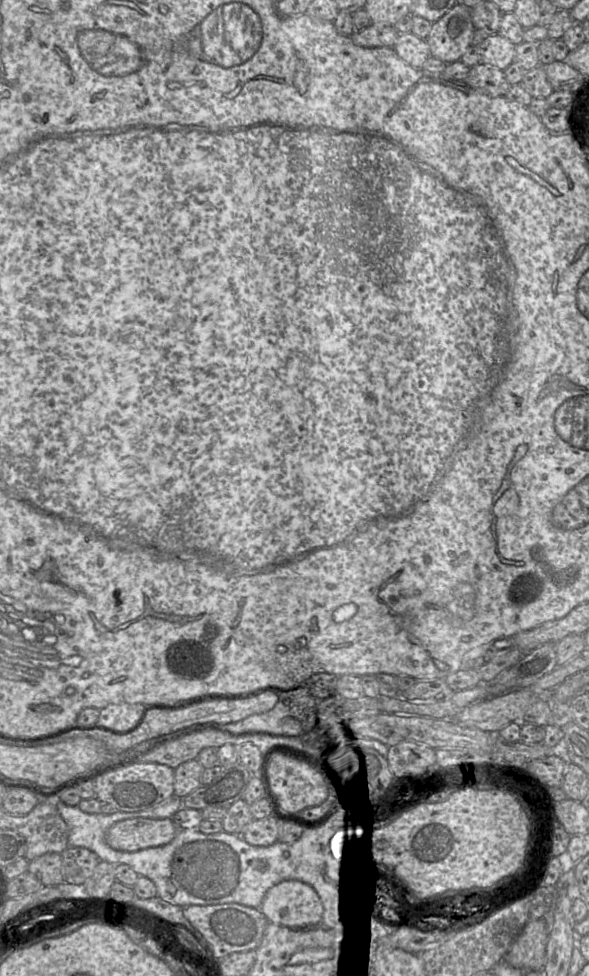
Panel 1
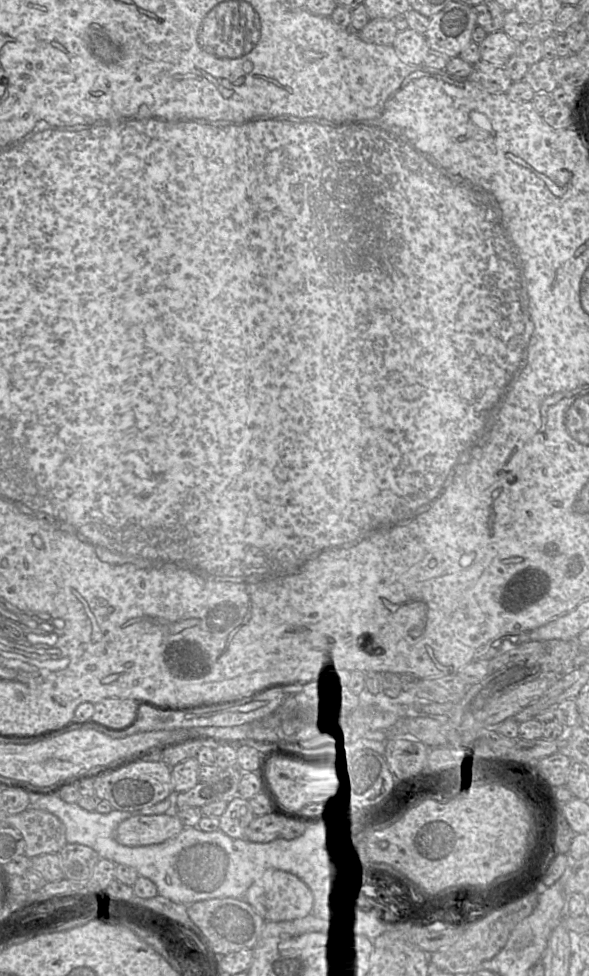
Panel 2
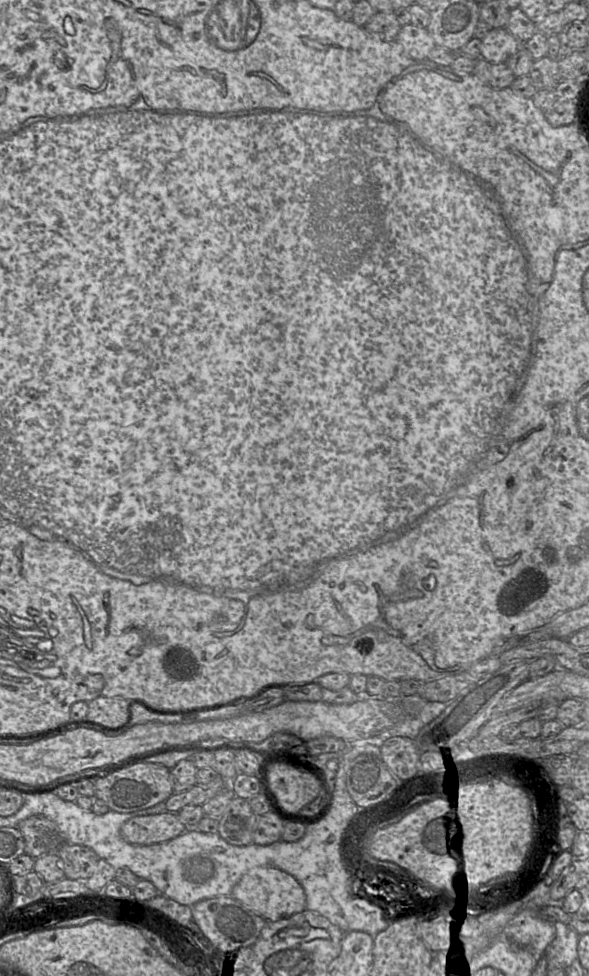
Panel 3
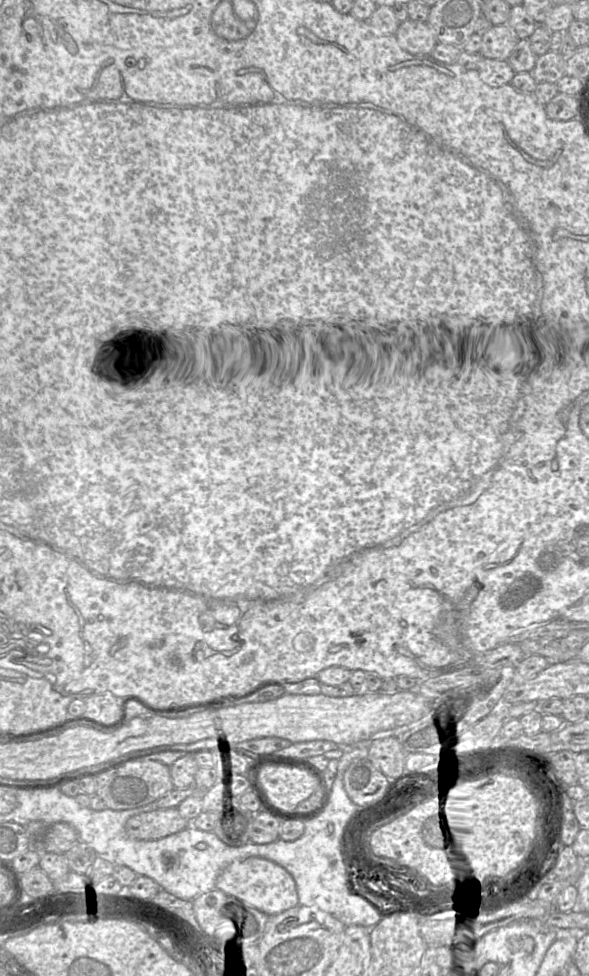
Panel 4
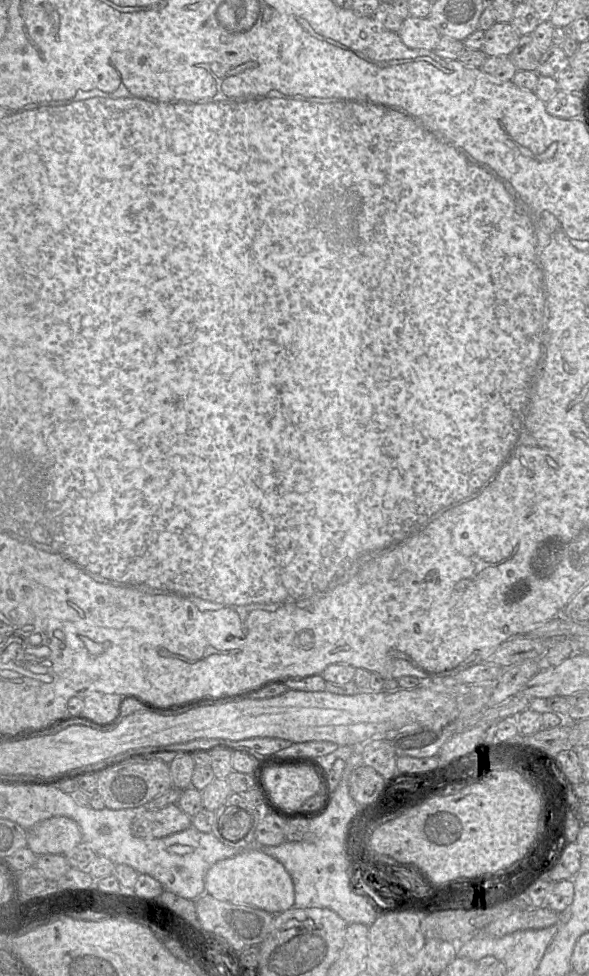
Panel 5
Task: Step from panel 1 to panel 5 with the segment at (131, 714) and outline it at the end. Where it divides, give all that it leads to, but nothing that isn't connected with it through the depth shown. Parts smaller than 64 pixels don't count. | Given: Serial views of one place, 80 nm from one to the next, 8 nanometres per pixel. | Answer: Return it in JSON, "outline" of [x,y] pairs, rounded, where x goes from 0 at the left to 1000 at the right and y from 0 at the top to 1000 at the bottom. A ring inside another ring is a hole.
{"outline":[[[158,709],[141,715],[143,724],[136,733],[161,741],[188,742],[204,735],[211,714],[200,711]]]}

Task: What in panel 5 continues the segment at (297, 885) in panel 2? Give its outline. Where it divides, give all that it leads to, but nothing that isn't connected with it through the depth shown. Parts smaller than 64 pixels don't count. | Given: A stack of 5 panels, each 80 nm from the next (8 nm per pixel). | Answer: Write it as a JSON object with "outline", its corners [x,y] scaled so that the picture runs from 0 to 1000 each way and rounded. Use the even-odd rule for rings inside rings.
{"outline":[[[441,868],[416,870],[360,886],[348,898],[348,915],[374,923],[443,931],[458,936],[479,935],[501,925],[494,898],[474,882],[450,875]]]}

